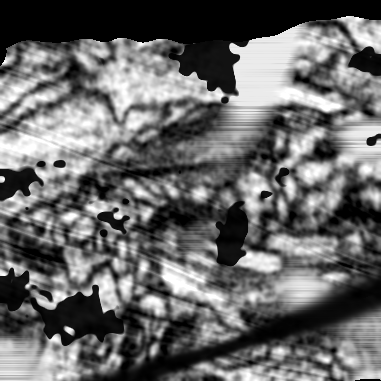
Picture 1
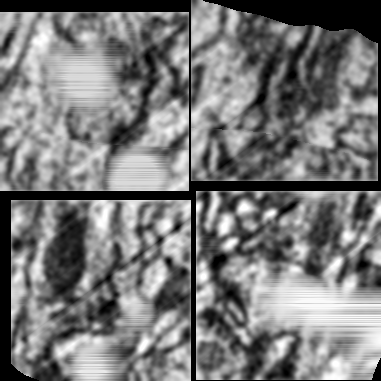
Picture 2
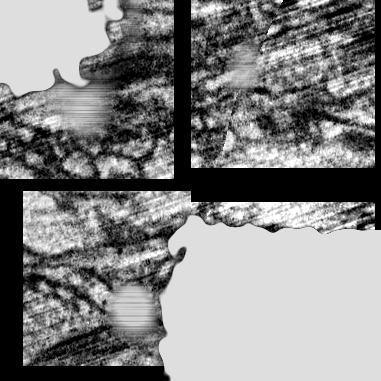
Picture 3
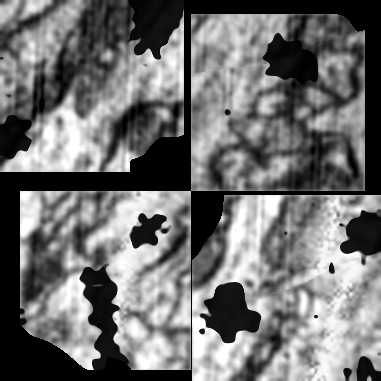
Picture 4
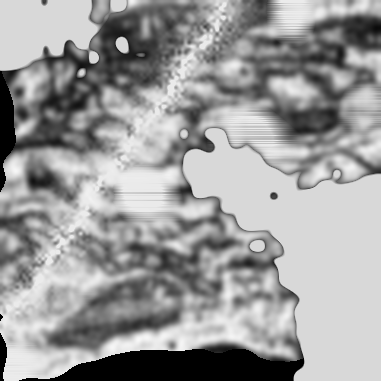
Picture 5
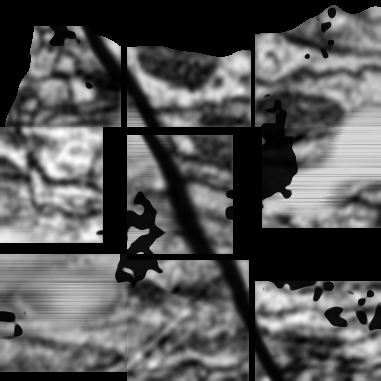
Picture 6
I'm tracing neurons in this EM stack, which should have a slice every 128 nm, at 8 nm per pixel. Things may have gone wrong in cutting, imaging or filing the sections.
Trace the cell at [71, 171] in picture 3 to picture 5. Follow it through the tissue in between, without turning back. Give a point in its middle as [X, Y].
[81, 141]

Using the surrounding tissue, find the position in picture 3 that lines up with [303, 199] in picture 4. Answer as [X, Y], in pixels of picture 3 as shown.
[95, 352]

